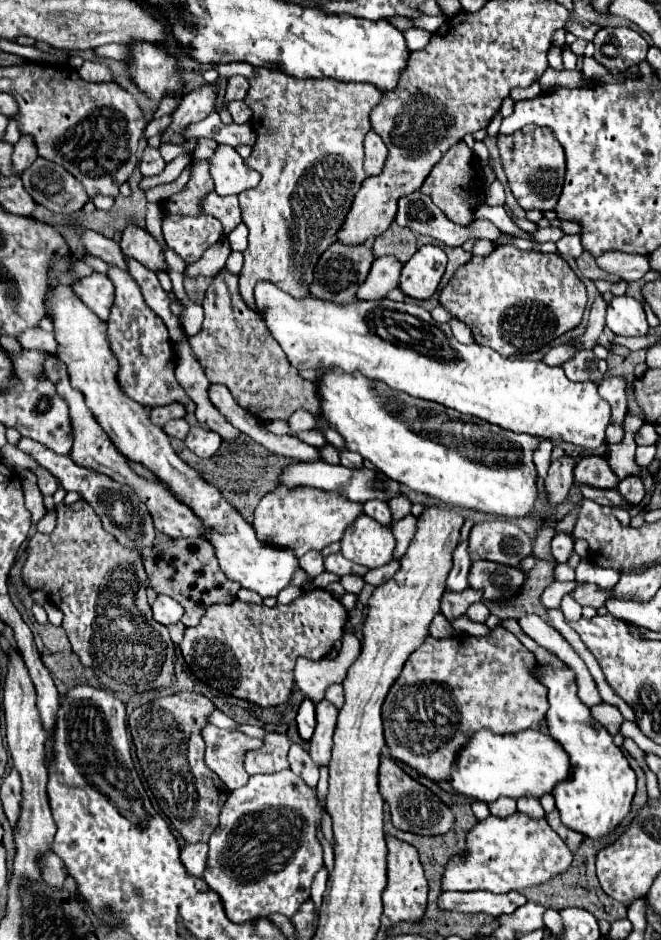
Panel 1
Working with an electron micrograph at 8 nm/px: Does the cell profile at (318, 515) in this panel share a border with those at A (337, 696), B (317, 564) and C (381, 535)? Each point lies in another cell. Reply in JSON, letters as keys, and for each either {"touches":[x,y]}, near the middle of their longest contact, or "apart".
{"A":"apart","B":{"touches":[308,552]},"C":{"touches":[348,526]}}

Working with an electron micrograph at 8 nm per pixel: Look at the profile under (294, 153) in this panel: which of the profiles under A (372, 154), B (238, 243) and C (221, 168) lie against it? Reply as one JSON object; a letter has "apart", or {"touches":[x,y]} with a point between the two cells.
{"A":{"touches":[364,154]},"B":{"touches":[247,235]},"C":{"touches":[253,170]}}

